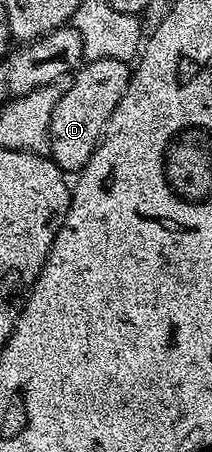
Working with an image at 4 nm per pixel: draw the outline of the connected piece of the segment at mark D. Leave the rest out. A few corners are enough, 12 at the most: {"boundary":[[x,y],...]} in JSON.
{"boundary":[[87,61],[50,114],[47,155],[79,173],[132,81],[129,62]]}

